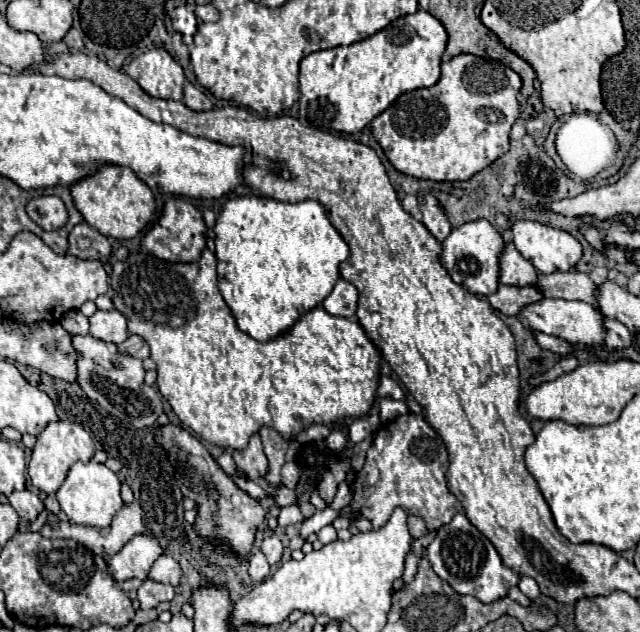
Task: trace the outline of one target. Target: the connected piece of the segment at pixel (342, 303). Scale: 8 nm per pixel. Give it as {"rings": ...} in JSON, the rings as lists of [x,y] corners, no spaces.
{"rings":[[[340,278],[334,286],[334,290],[326,296],[324,300],[324,310],[332,316],[344,316],[344,318],[352,318],[356,314],[356,306],[358,306],[358,290],[346,282],[344,278]]]}

